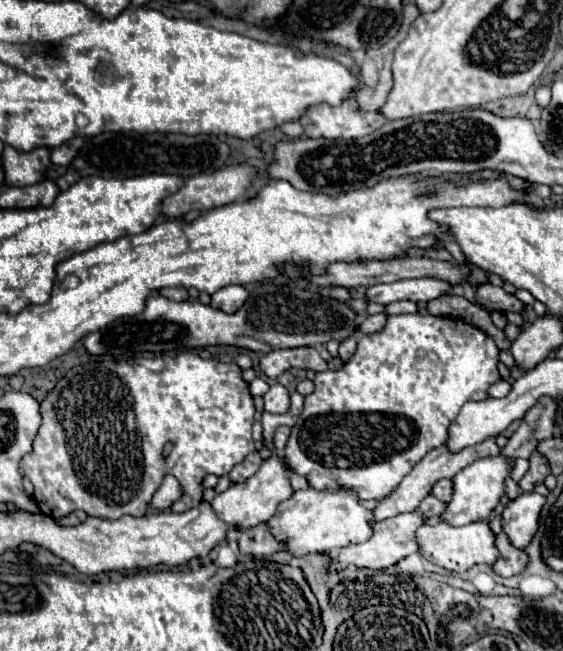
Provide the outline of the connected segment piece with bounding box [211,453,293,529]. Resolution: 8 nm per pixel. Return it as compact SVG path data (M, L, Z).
M275 453L275 455L267 457L263 461L263 465L259 467L259 471L255 475L251 475L247 481L231 485L227 491L219 493L211 503L213 511L217 513L219 519L223 519L231 525L237 525L239 529L249 529L263 521L269 521L273 517L277 505L283 503L285 499L289 499L289 495L293 495L289 477L291 477L291 469L287 467L285 459Z

